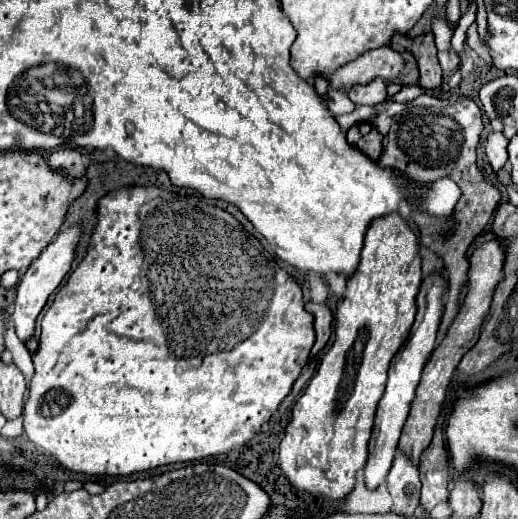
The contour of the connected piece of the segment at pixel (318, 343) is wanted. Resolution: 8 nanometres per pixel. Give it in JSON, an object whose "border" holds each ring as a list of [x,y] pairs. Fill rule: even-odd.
{"border":[[[309,302],[309,304],[305,304],[305,310],[307,312],[311,312],[313,314],[313,318],[315,318],[315,332],[317,332],[317,340],[315,340],[315,346],[313,346],[313,350],[311,350],[311,360],[325,348],[325,344],[327,344],[327,340],[329,340],[329,336],[331,336],[331,322],[333,322],[333,314],[331,314],[331,310],[327,308],[327,306],[321,306],[321,304],[313,304],[313,302]]]}

